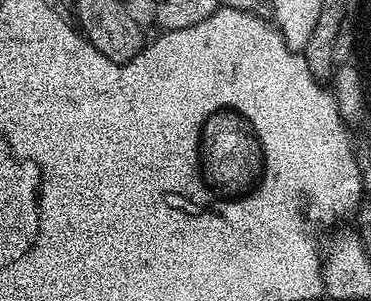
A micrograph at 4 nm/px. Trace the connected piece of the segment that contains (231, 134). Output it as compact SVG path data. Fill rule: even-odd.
M240 109L236 115L216 115L204 123L204 133L196 137L196 153L204 157L204 186L211 189L225 189L232 185L228 192L231 199L242 199L262 178L262 171L269 168L266 153L260 153L260 143L248 135L254 131L253 120Z

